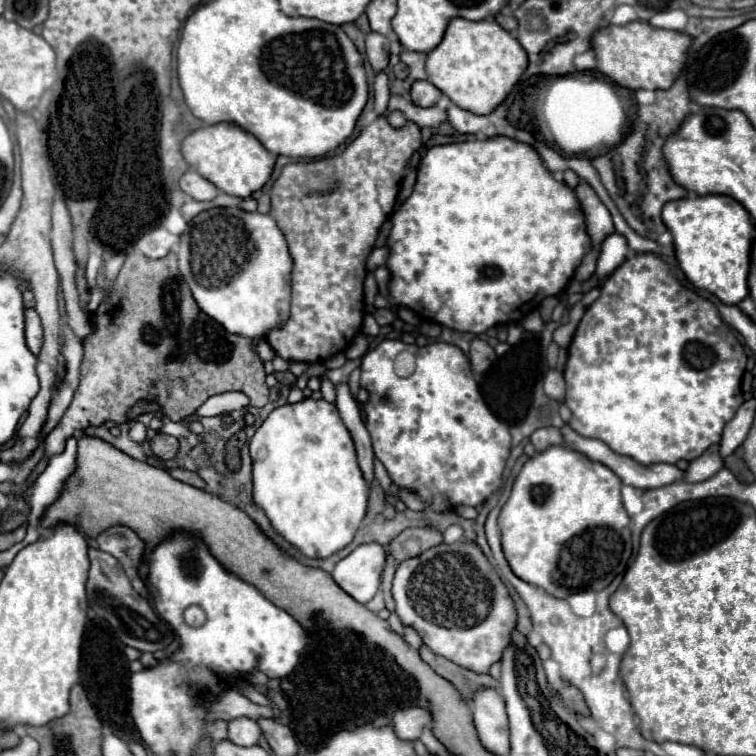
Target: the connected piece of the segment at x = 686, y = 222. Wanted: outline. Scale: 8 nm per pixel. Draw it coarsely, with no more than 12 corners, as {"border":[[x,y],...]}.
{"border":[[721,194],[661,218],[689,282],[723,304],[749,294],[751,216]]}

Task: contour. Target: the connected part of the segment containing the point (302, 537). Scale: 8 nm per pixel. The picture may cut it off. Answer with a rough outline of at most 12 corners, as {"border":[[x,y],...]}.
{"border":[[331,402],[275,408],[249,442],[253,502],[307,558],[369,500]]}

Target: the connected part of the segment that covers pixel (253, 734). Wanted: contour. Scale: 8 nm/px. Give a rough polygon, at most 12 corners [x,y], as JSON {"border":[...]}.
{"border":[[251,718],[227,722],[227,738],[239,746],[253,746],[261,728]]}

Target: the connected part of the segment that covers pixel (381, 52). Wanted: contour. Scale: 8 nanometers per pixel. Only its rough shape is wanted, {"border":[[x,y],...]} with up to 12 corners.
{"border":[[367,34],[367,58],[373,70],[389,64],[389,40]]}

